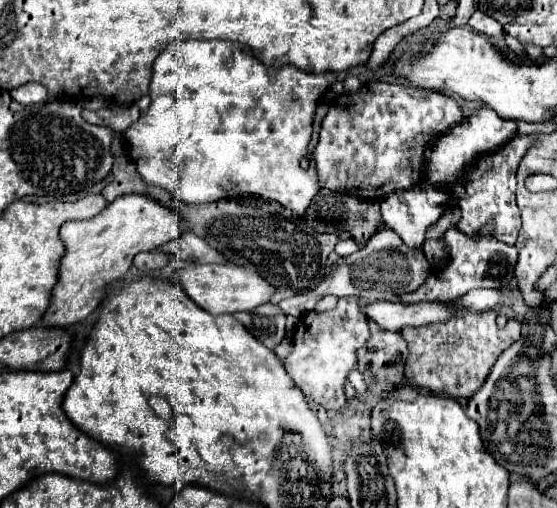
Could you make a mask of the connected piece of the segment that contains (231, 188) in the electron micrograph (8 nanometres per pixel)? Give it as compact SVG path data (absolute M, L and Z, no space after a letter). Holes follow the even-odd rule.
M200 39L172 41L166 47L166 51L162 51L158 55L158 59L154 61L152 81L150 81L152 103L150 103L148 111L144 111L140 115L140 119L122 133L122 137L128 145L128 155L134 161L136 171L142 177L142 181L146 185L156 185L160 189L174 193L186 205L202 205L202 203L210 203L210 201L218 201L218 199L238 199L238 197L246 195L246 197L258 197L258 199L266 199L266 201L278 201L286 209L292 209L294 213L302 215L306 211L306 207L310 205L312 197L320 189L316 171L312 167L310 169L300 167L300 159L306 157L306 153L308 153L308 141L312 135L312 117L316 111L316 101L308 93L326 93L334 81L336 79L332 77L332 73L318 73L318 75L316 73L304 73L304 71L294 69L294 65L266 67L260 59L254 57L250 47L242 47L242 45L230 43L230 41L200 41ZM294 91L304 91L304 99L296 99Z

